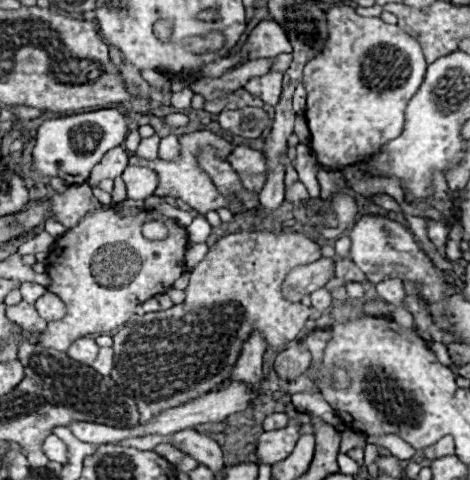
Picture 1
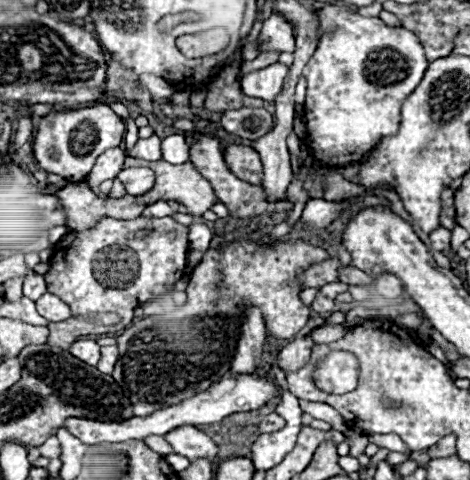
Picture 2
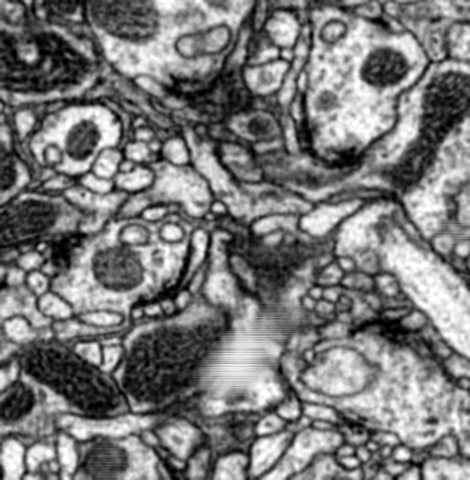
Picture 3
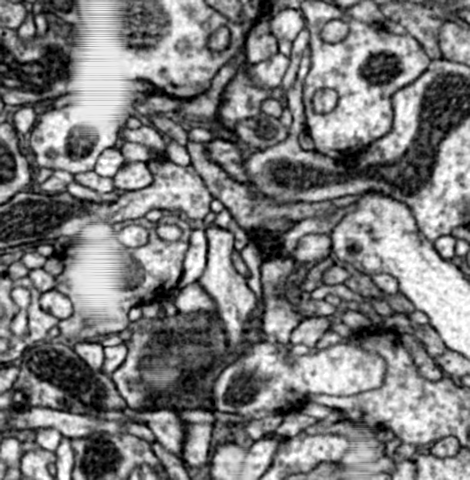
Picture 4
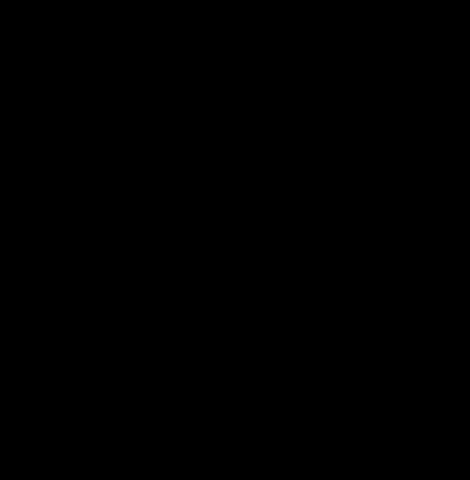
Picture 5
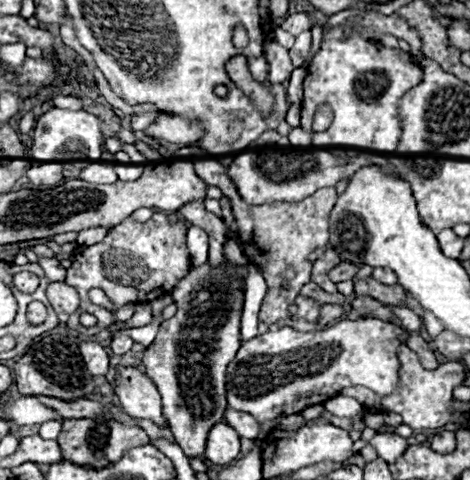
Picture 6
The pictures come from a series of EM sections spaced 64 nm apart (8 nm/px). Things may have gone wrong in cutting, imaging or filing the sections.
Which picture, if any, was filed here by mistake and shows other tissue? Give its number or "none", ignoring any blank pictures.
none

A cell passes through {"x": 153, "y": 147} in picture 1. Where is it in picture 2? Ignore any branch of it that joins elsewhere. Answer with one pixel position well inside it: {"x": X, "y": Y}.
{"x": 146, "y": 149}

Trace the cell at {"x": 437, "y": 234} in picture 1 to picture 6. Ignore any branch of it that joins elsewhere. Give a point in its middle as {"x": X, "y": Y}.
{"x": 451, "y": 246}

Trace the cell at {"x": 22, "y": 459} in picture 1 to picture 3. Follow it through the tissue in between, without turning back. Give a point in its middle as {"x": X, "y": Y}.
{"x": 12, "y": 462}

